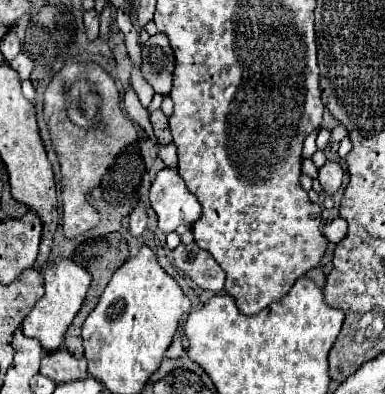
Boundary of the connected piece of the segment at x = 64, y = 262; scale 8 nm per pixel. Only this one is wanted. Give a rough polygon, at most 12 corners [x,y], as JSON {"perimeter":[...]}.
{"perimeter":[[68,257],[44,265],[44,295],[22,333],[56,351],[82,307],[88,271]]}

